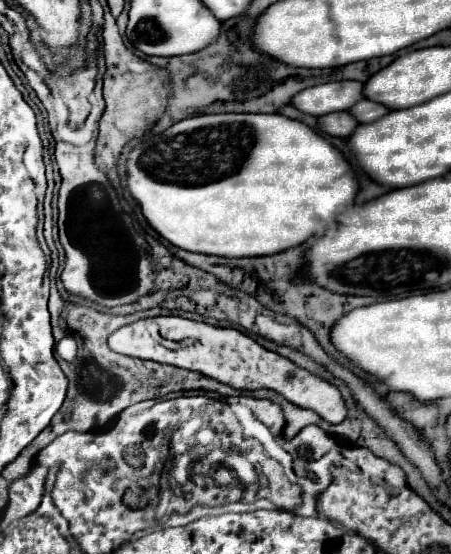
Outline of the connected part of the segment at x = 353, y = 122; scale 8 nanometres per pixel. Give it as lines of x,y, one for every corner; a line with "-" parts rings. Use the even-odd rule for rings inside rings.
347,111
329,113
329,115
319,117
321,131
325,131
327,135
333,135
333,137
349,137
357,125
359,125
359,121

